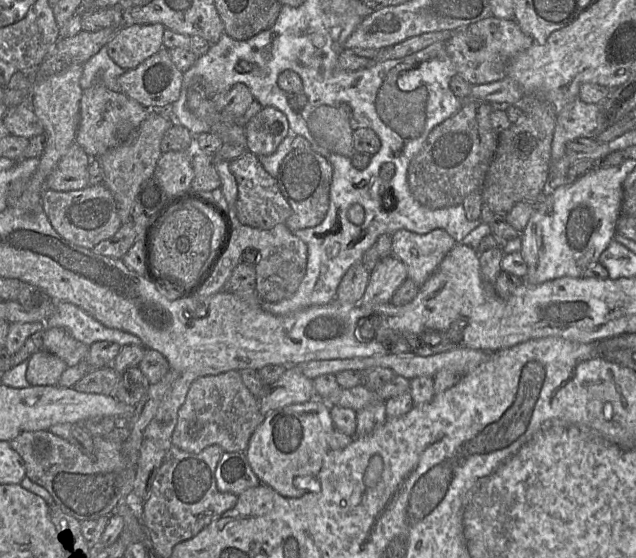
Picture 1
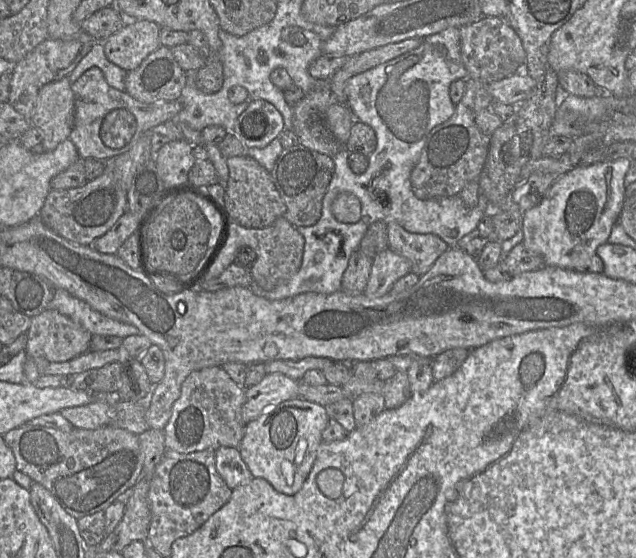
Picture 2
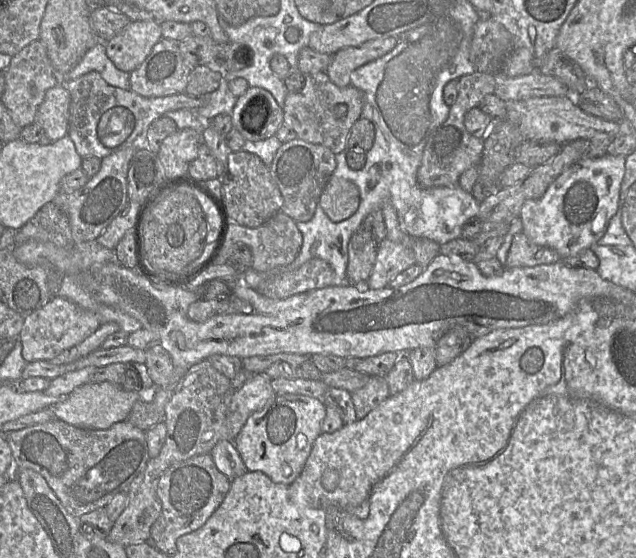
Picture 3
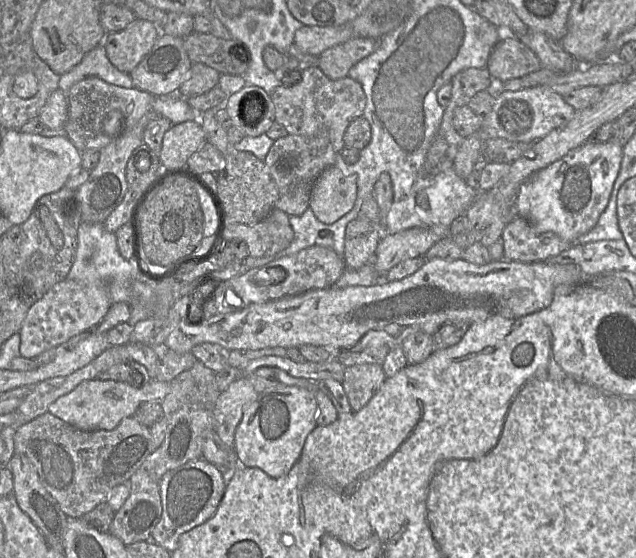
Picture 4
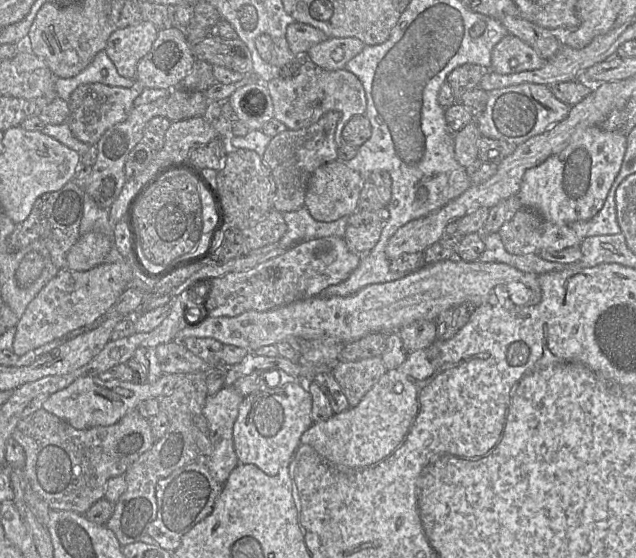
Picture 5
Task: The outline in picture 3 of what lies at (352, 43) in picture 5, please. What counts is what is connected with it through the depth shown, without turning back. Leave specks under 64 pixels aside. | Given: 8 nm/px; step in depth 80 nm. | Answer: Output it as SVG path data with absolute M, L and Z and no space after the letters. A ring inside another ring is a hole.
M396 37L379 38L341 49L332 56L325 73L336 86L346 87L350 85L350 75L354 70L387 54L397 42Z

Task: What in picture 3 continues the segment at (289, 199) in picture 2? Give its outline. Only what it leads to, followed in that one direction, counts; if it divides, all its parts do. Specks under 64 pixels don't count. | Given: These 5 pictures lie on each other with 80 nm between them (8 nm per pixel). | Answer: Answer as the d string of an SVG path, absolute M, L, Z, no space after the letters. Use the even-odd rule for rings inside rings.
M299 138L282 143L269 166L272 178L283 197L281 212L295 222L310 221L335 169L335 154L323 145L309 143Z

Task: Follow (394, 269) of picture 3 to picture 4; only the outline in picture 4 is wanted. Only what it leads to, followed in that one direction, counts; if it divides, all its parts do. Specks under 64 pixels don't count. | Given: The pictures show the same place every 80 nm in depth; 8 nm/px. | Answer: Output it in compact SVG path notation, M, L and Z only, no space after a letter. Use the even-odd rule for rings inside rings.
M410 228L395 234L383 234L374 256L373 265L381 278L391 268L410 258L424 257L441 236L431 229Z

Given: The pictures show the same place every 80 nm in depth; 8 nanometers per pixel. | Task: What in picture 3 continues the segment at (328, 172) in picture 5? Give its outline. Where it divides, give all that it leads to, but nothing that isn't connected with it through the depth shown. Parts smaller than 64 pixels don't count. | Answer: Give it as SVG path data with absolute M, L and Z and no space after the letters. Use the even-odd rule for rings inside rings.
M332 175L320 196L318 205L332 222L338 223L353 216L359 204L360 195L357 186L349 180Z

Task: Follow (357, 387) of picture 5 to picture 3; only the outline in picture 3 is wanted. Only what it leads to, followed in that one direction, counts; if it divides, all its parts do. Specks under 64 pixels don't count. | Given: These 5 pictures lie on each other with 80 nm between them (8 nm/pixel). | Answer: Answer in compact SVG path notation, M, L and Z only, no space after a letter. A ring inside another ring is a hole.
M370 376L368 382L351 393L357 420L365 418L390 396L385 377Z

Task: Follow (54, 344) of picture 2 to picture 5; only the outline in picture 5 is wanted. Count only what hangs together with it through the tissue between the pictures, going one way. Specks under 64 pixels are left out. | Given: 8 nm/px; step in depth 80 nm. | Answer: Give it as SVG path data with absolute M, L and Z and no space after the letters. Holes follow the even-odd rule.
M130 260L102 263L88 271L61 269L27 305L16 325L11 351L17 356L34 350L67 333L92 324L104 315L134 277Z

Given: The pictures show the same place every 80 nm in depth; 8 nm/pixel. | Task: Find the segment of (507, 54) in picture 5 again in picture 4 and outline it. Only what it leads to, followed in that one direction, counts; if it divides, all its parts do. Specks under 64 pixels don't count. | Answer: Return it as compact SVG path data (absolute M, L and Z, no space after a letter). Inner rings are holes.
M504 35L498 41L487 64L494 81L518 78L541 67L537 55L514 35Z

